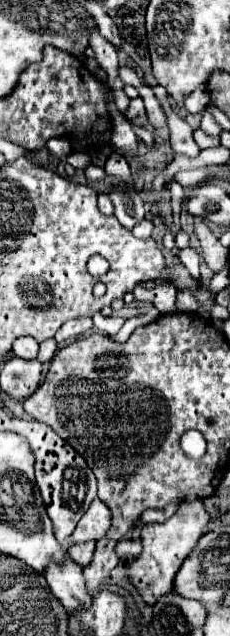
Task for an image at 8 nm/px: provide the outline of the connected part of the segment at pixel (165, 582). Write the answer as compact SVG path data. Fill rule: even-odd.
M184 501L184 503L180 503L178 511L166 523L162 523L162 525L160 523L150 523L150 525L142 527L140 539L142 539L144 549L134 559L134 563L130 565L128 577L148 605L156 603L162 595L172 593L174 577L176 577L180 565L194 551L200 537L208 531L208 523L210 523L210 517L204 511L200 501L190 501L190 503Z

